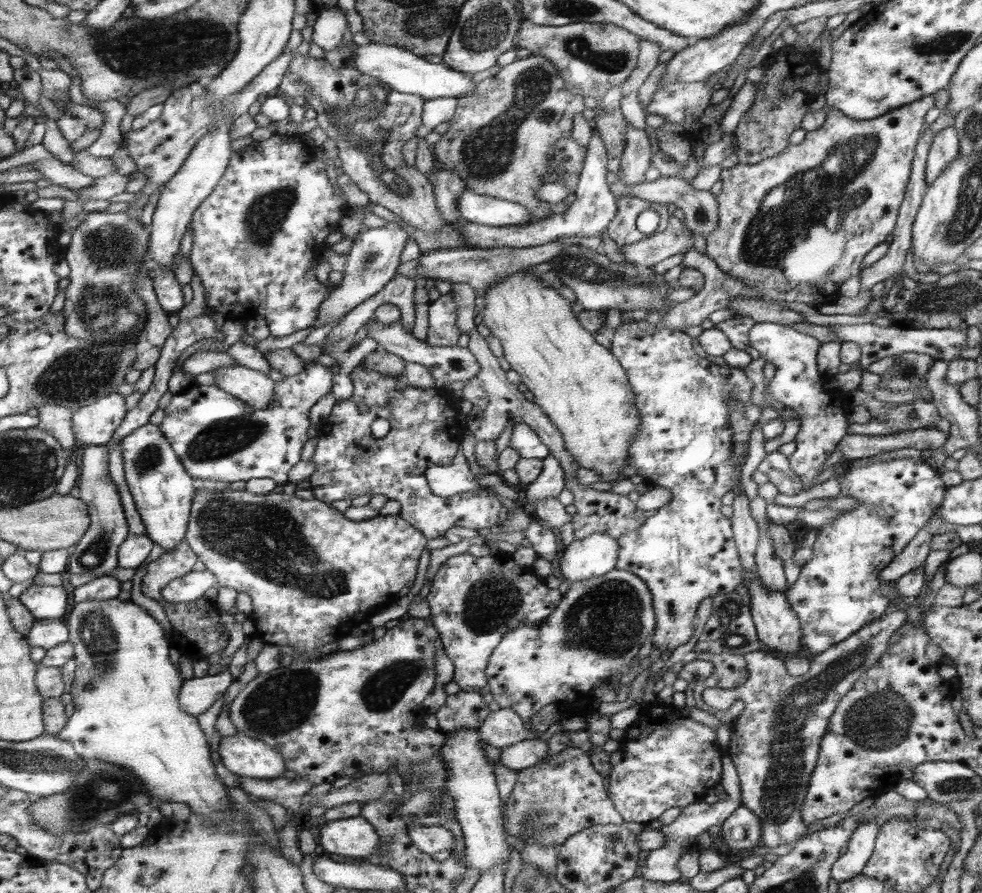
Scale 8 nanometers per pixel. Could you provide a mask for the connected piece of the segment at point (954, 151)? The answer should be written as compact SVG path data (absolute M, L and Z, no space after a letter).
M954 126L938 131L929 149L925 165L925 182L927 186L942 175L944 167L948 167L960 152L960 137Z

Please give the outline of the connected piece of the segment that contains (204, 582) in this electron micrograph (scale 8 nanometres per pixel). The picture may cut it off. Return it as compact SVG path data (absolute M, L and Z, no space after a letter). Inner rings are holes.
M192 570L170 581L161 595L166 602L192 602L202 598L213 587L216 587L216 576L210 570Z

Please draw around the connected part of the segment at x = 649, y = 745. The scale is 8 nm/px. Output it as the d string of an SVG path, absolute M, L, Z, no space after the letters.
M656 700L654 704L648 708L643 707L640 718L628 729L624 735L624 739L621 744L622 761L618 762L616 766L611 768L610 774L606 777L607 793L612 799L616 810L622 815L624 821L628 822L640 822L644 825L656 820L665 810L668 808L674 808L678 806L685 809L688 805L692 805L693 802L702 801L706 793L714 788L716 784L720 784L720 776L722 774L722 757L725 752L720 749L720 746L716 739L716 732L712 728L691 719L689 716L681 714L681 711L674 707L672 704L664 705L660 701Z

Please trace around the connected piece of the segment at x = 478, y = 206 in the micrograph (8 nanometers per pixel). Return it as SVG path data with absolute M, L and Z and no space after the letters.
M469 189L458 202L462 222L475 222L484 226L508 226L532 221L526 208L501 199L473 194Z

